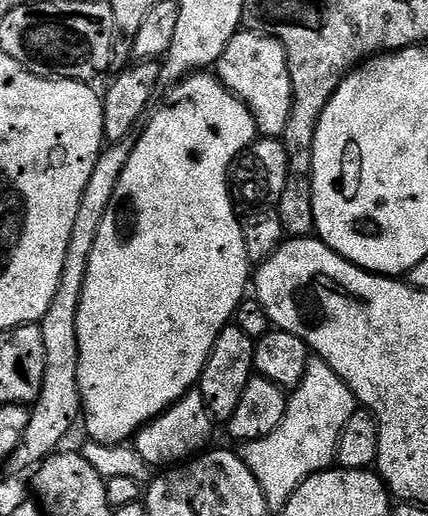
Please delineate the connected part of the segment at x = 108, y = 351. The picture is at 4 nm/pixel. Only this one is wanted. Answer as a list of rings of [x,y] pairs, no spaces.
[[[192,74],[170,89],[166,96],[167,101],[160,106],[159,113],[146,121],[147,129],[138,133],[129,162],[125,162],[125,170],[121,170],[121,182],[117,182],[117,190],[113,190],[113,202],[109,202],[109,210],[105,210],[105,218],[101,218],[101,230],[97,230],[97,242],[93,242],[93,254],[89,254],[83,297],[79,303],[77,382],[83,399],[81,420],[84,425],[87,423],[87,432],[91,435],[88,437],[97,444],[130,441],[139,429],[156,420],[165,409],[172,408],[185,393],[198,385],[221,330],[232,323],[239,304],[248,295],[249,281],[253,276],[253,265],[245,254],[243,226],[240,217],[235,217],[237,204],[229,187],[229,173],[236,156],[257,139],[253,114],[214,74]]]

